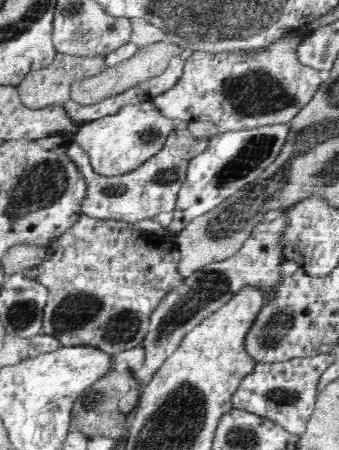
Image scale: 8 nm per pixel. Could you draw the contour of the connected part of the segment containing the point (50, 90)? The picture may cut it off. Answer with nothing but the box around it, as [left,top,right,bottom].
[17,53,107,109]

